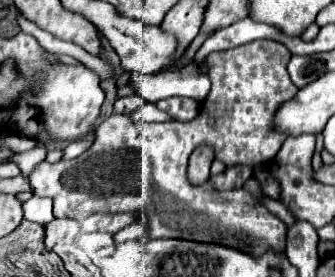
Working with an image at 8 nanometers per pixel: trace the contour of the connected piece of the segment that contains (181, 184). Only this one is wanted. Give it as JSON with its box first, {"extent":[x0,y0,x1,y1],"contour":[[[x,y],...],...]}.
{"extent":[30,40,298,254],"contour":[[[254,40],[230,50],[210,52],[202,62],[208,66],[208,76],[212,80],[212,88],[202,102],[198,116],[190,122],[138,122],[130,114],[112,114],[106,118],[96,132],[94,144],[74,160],[60,160],[56,164],[42,162],[30,174],[30,186],[36,196],[48,196],[54,200],[54,216],[56,218],[76,218],[84,220],[96,212],[130,212],[130,214],[148,214],[148,218],[156,218],[156,236],[164,238],[188,238],[198,242],[222,242],[228,246],[236,246],[240,250],[248,250],[250,254],[262,254],[266,248],[284,250],[286,242],[286,224],[276,220],[254,196],[246,190],[218,192],[210,184],[192,186],[186,180],[186,164],[188,156],[198,146],[212,146],[218,160],[226,166],[244,164],[250,168],[270,164],[270,160],[278,154],[284,134],[278,134],[272,128],[272,110],[276,110],[282,102],[294,98],[298,88],[292,84],[286,64],[290,60],[290,50],[276,40]]]}

